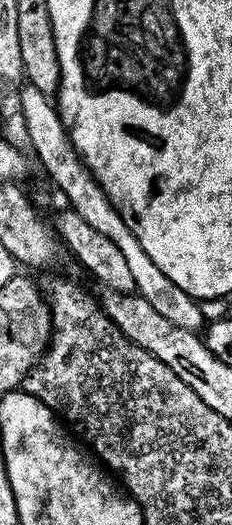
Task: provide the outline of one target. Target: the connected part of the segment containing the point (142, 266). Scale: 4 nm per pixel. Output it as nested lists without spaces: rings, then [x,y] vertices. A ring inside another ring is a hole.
[[[25,83],[21,88],[20,101],[22,102],[22,116],[26,118],[26,132],[31,151],[36,151],[41,166],[48,171],[49,176],[56,183],[57,190],[68,199],[67,207],[71,211],[82,214],[82,219],[93,230],[99,230],[106,238],[110,238],[110,242],[114,242],[114,246],[118,246],[118,251],[125,256],[130,275],[136,283],[136,292],[142,298],[146,298],[146,302],[150,302],[150,306],[154,306],[154,310],[158,310],[162,318],[167,318],[174,325],[182,326],[191,332],[201,329],[206,321],[199,303],[186,294],[180,286],[171,282],[170,278],[166,278],[166,274],[162,274],[162,270],[158,270],[154,262],[150,262],[150,254],[142,250],[130,226],[122,222],[118,210],[108,201],[102,186],[94,179],[90,169],[84,165],[80,155],[76,153],[76,148],[68,137],[68,130],[62,122],[57,105],[46,94],[42,94],[42,90],[38,90],[30,83]]]

